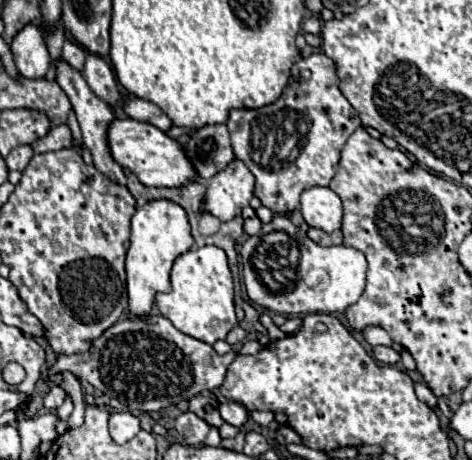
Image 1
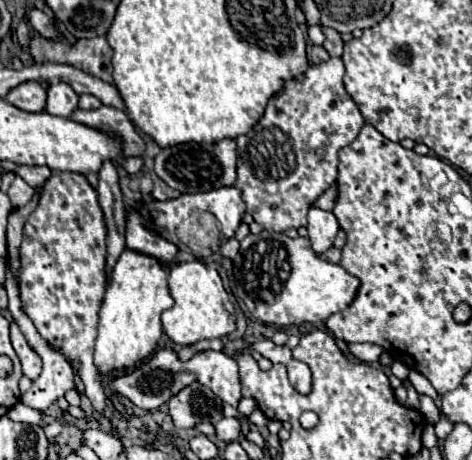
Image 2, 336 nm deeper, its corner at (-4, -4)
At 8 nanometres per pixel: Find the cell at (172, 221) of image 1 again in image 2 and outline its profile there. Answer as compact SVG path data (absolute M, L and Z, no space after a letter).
M124 249L112 269L100 311L100 327L94 353L94 363L98 365L100 375L108 375L114 369L134 367L138 361L142 361L142 357L148 357L162 337L160 315L172 305L174 299L168 289L166 265L150 255Z

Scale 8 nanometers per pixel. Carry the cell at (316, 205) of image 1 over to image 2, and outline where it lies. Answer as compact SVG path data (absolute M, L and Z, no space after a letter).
M312 207L308 211L308 239L312 243L312 249L316 255L324 253L334 245L336 233L340 225L332 211L324 211L318 207Z

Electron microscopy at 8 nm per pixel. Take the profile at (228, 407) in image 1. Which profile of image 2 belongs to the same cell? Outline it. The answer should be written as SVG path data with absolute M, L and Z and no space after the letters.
M224 417L216 425L216 435L218 435L218 439L222 439L226 443L236 441L240 437L240 421L234 417Z

